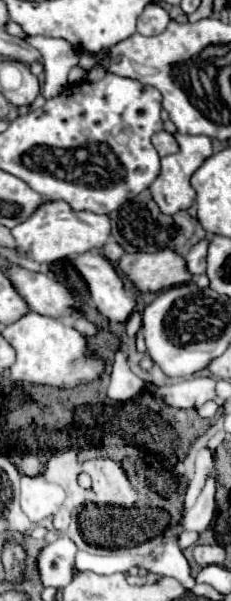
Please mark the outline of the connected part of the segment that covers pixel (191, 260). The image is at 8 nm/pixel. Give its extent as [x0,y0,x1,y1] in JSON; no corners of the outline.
[186,239,210,275]

